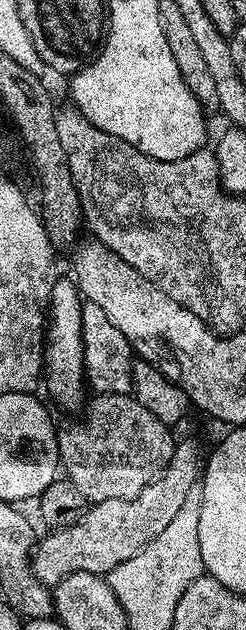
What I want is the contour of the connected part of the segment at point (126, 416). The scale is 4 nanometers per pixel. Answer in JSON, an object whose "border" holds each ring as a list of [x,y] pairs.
{"border":[[[99,394],[94,398],[87,424],[67,424],[58,429],[59,463],[66,479],[71,480],[91,504],[128,500],[141,494],[147,483],[166,468],[175,452],[177,440],[171,437],[172,429],[159,421],[134,395]]]}

